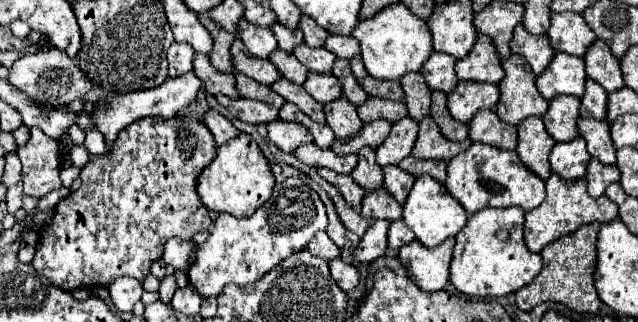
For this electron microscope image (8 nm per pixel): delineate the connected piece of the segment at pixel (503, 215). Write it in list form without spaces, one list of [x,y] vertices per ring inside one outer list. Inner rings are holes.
[[[486,207],[474,213],[456,235],[450,263],[450,283],[468,297],[504,297],[528,285],[540,273],[542,257],[526,249],[522,227],[524,211],[518,207]]]

